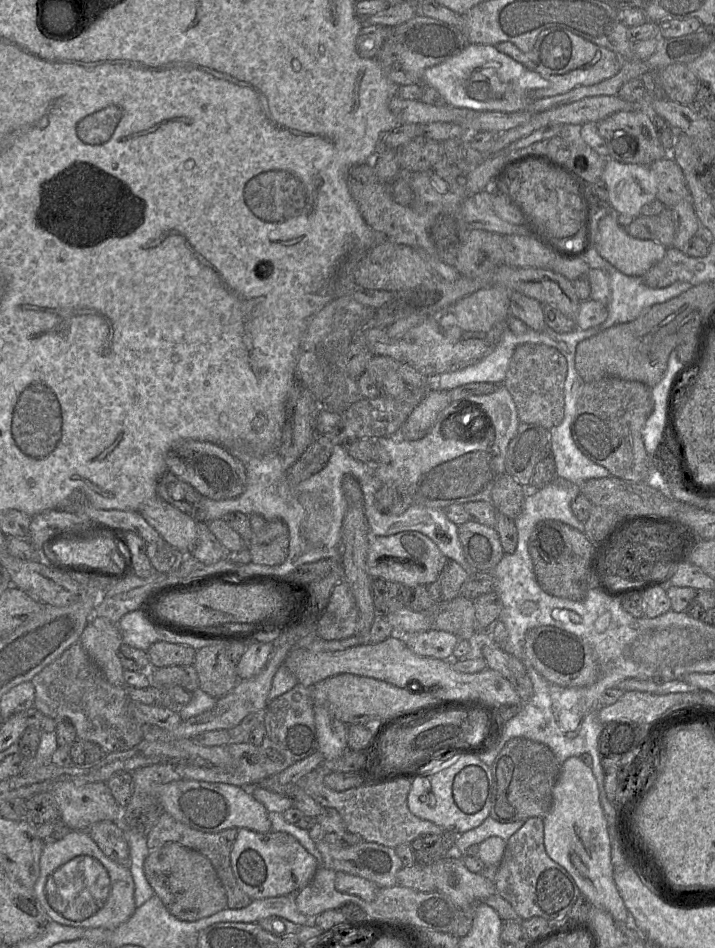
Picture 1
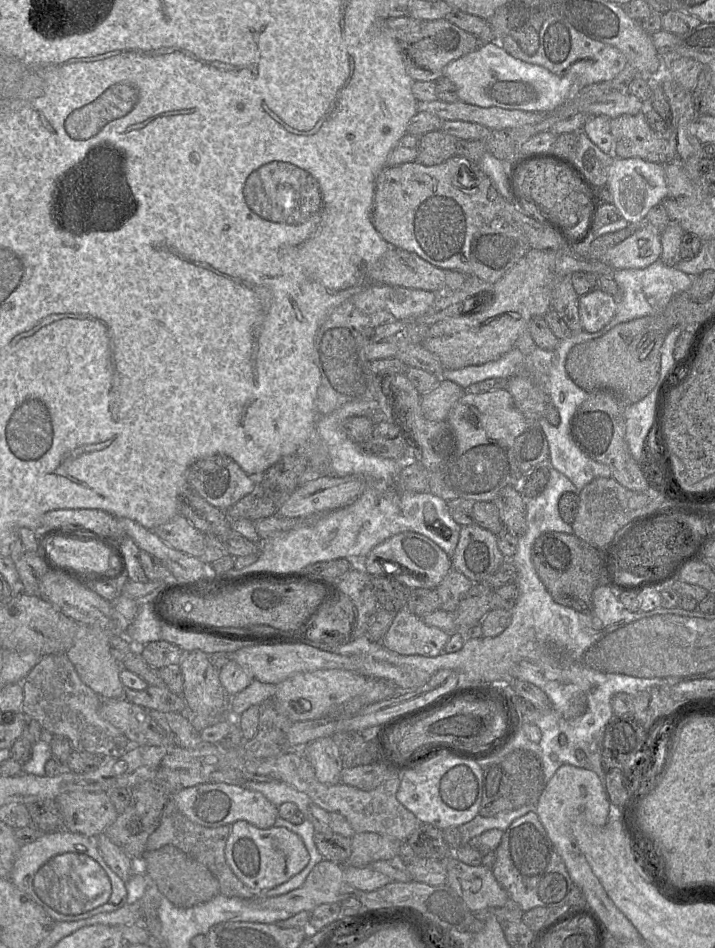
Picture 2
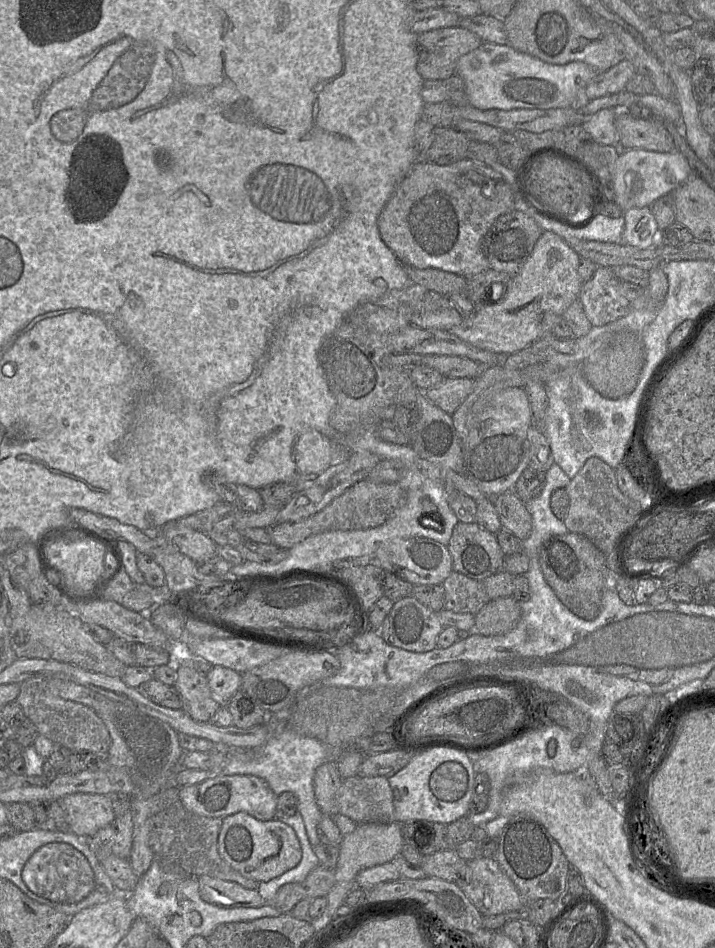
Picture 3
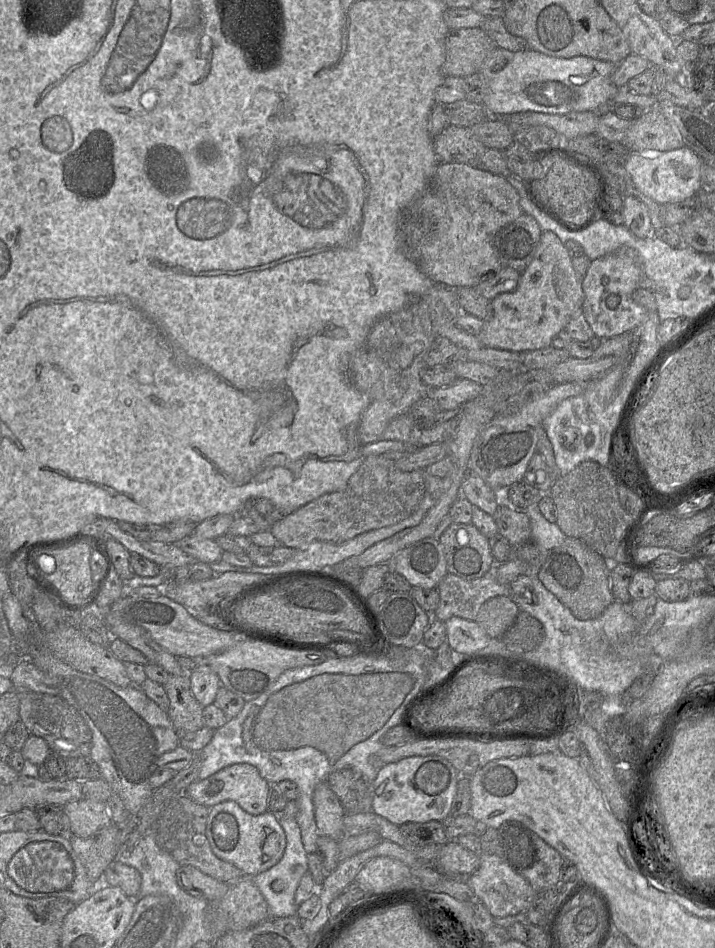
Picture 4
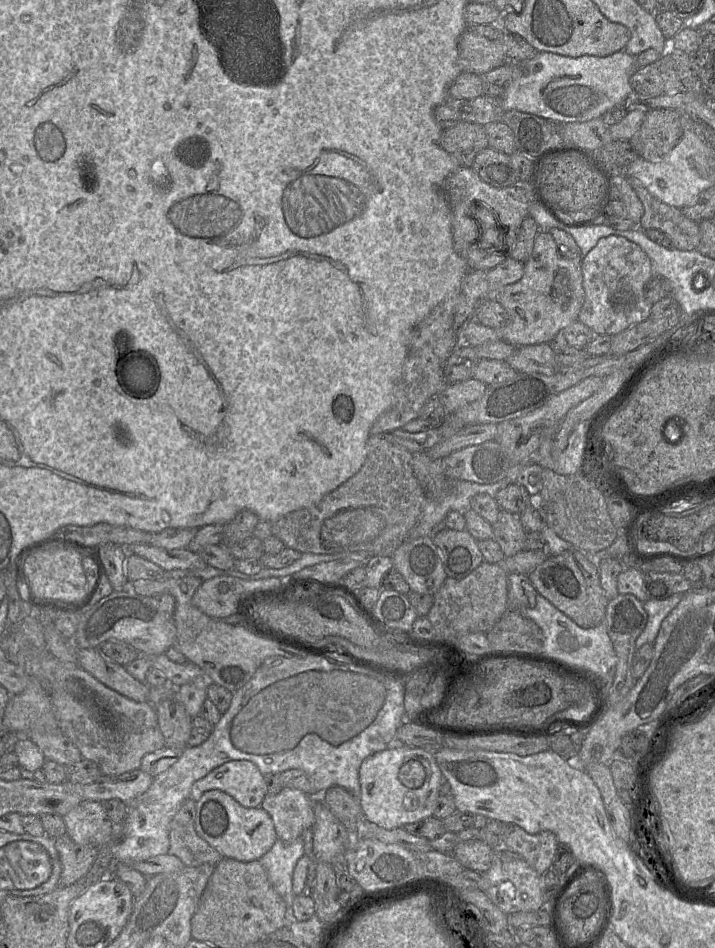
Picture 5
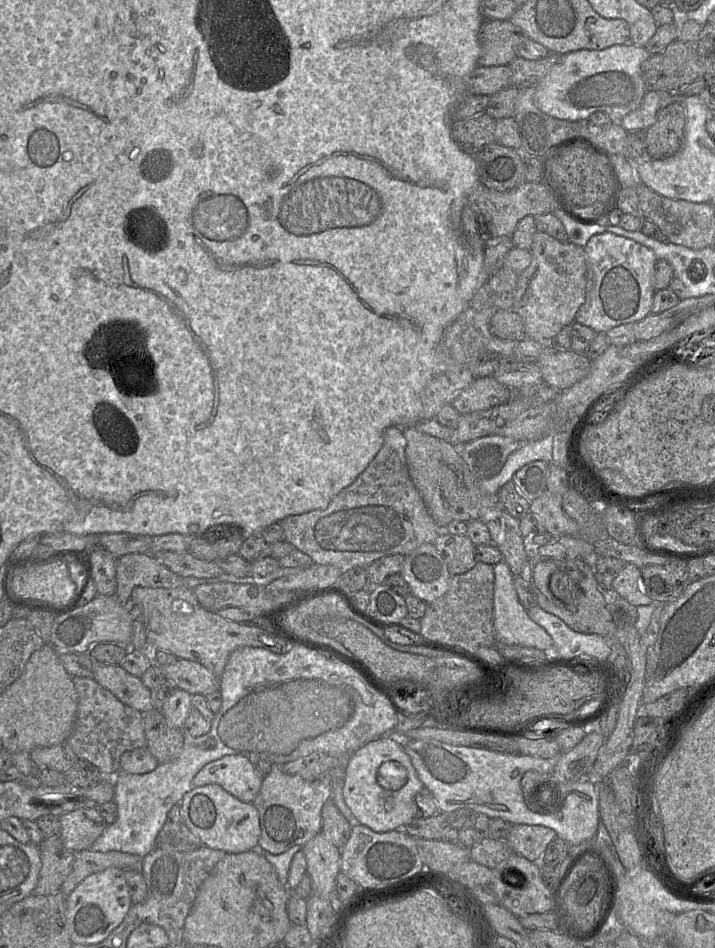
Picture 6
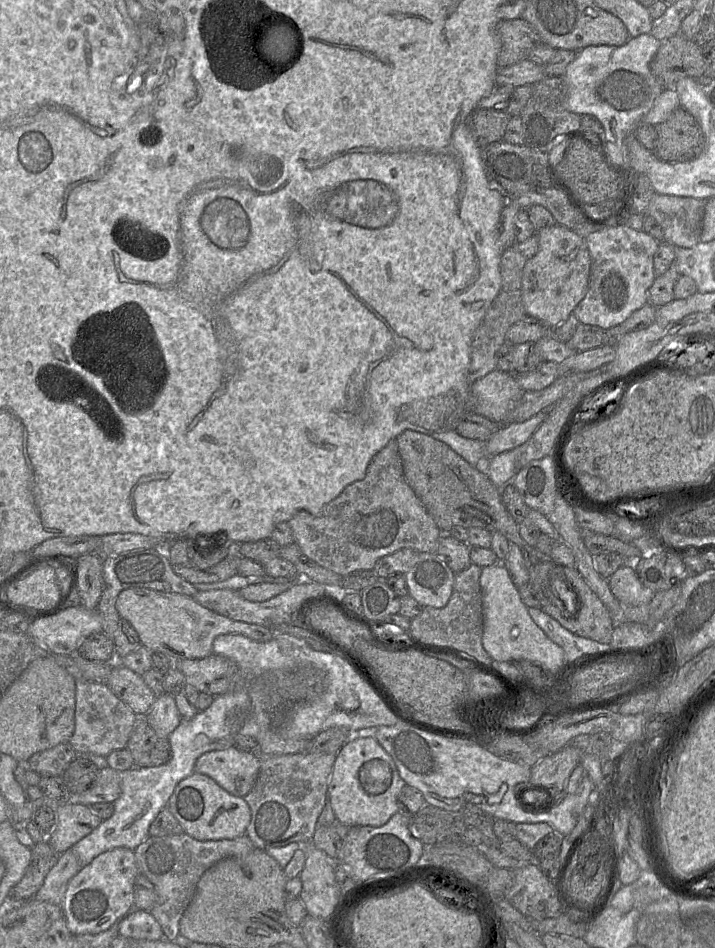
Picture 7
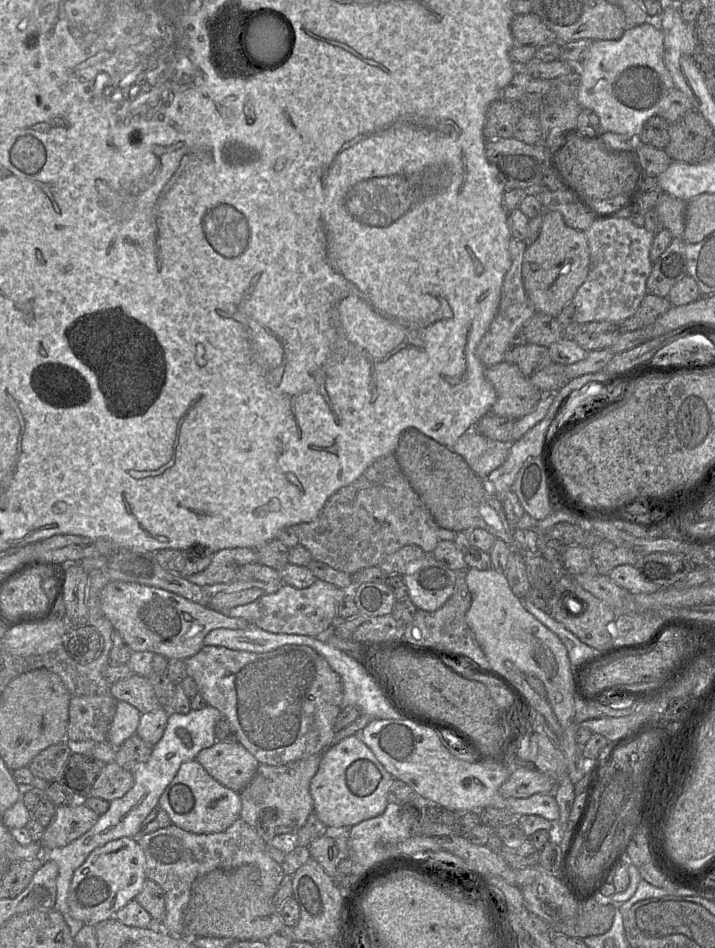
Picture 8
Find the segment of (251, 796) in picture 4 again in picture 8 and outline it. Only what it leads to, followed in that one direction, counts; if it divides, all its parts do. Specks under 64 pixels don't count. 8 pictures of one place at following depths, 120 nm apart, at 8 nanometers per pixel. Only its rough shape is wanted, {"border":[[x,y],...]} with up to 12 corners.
{"border":[[217,741],[196,759],[237,792],[260,765],[239,742]]}

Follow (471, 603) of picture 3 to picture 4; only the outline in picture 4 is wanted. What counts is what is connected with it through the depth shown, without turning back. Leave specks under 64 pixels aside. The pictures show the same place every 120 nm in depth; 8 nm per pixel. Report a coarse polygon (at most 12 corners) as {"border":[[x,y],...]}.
{"border":[[495,565],[473,580],[447,573],[431,615],[475,621],[484,602],[510,596]]}

